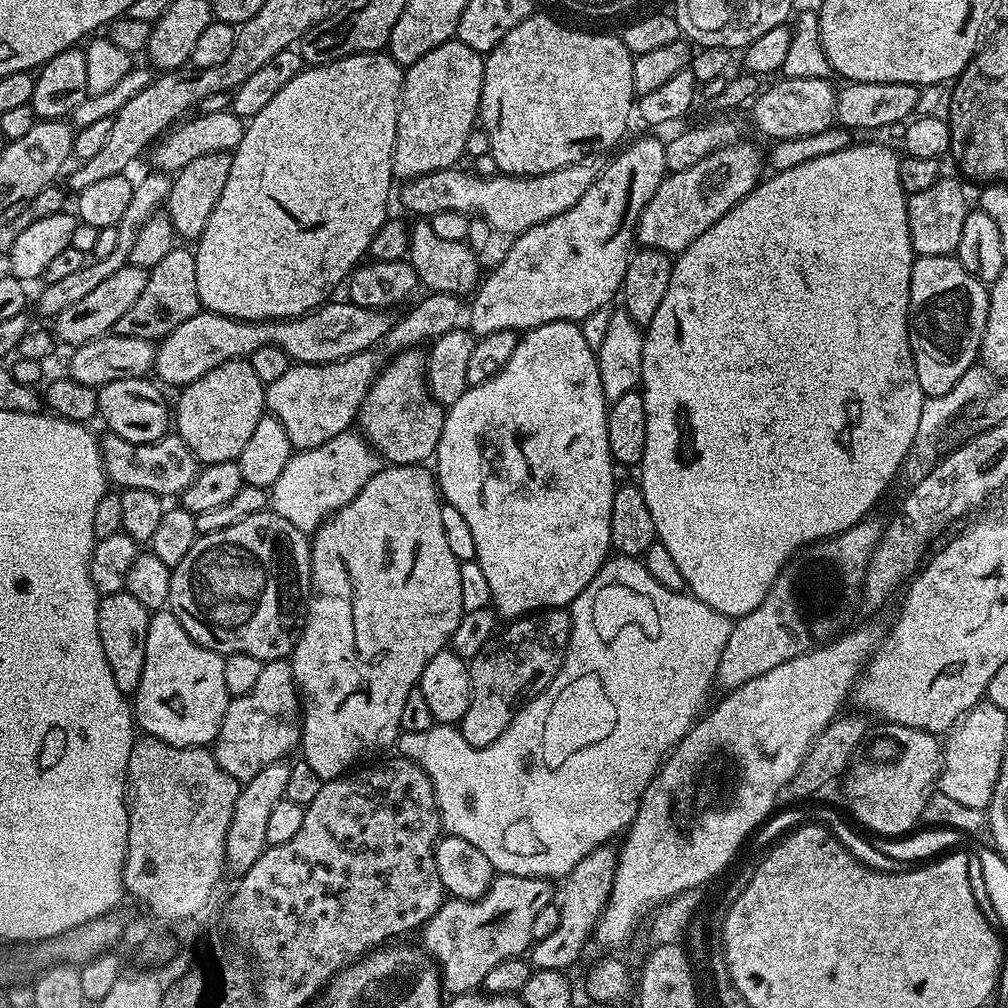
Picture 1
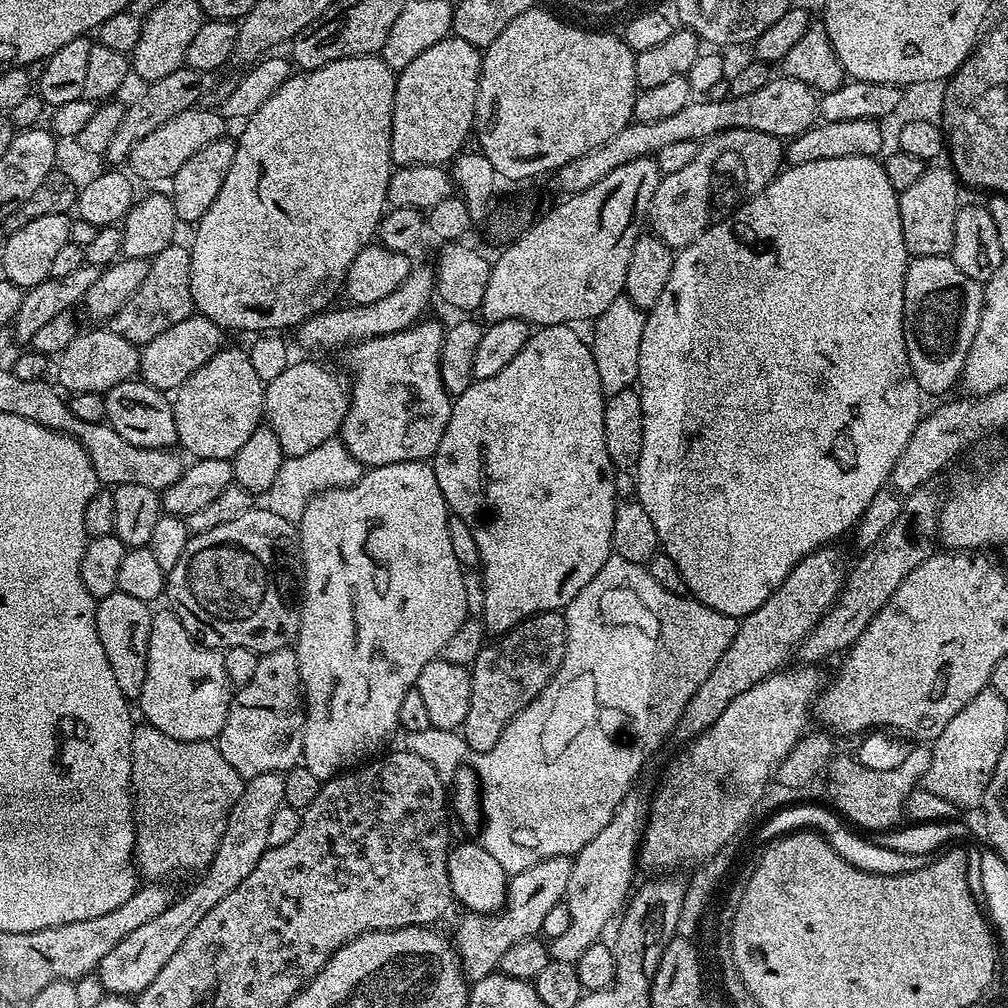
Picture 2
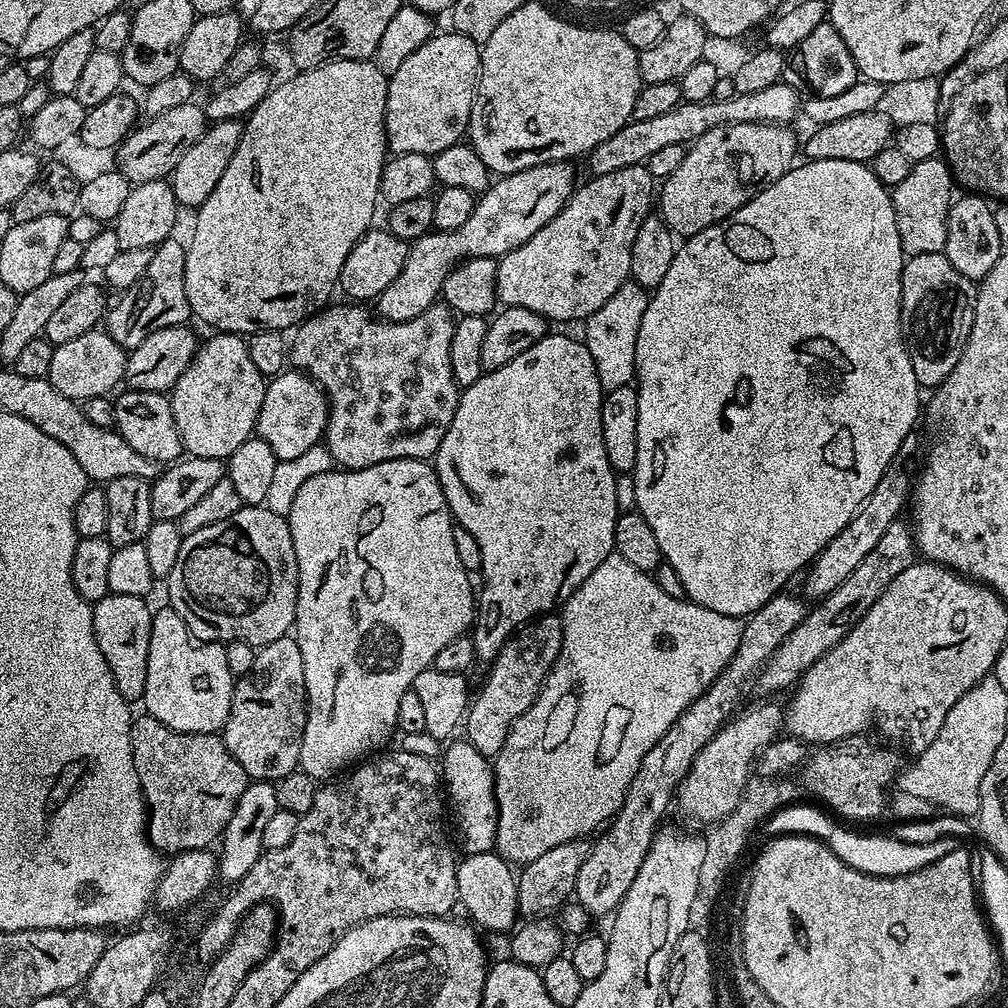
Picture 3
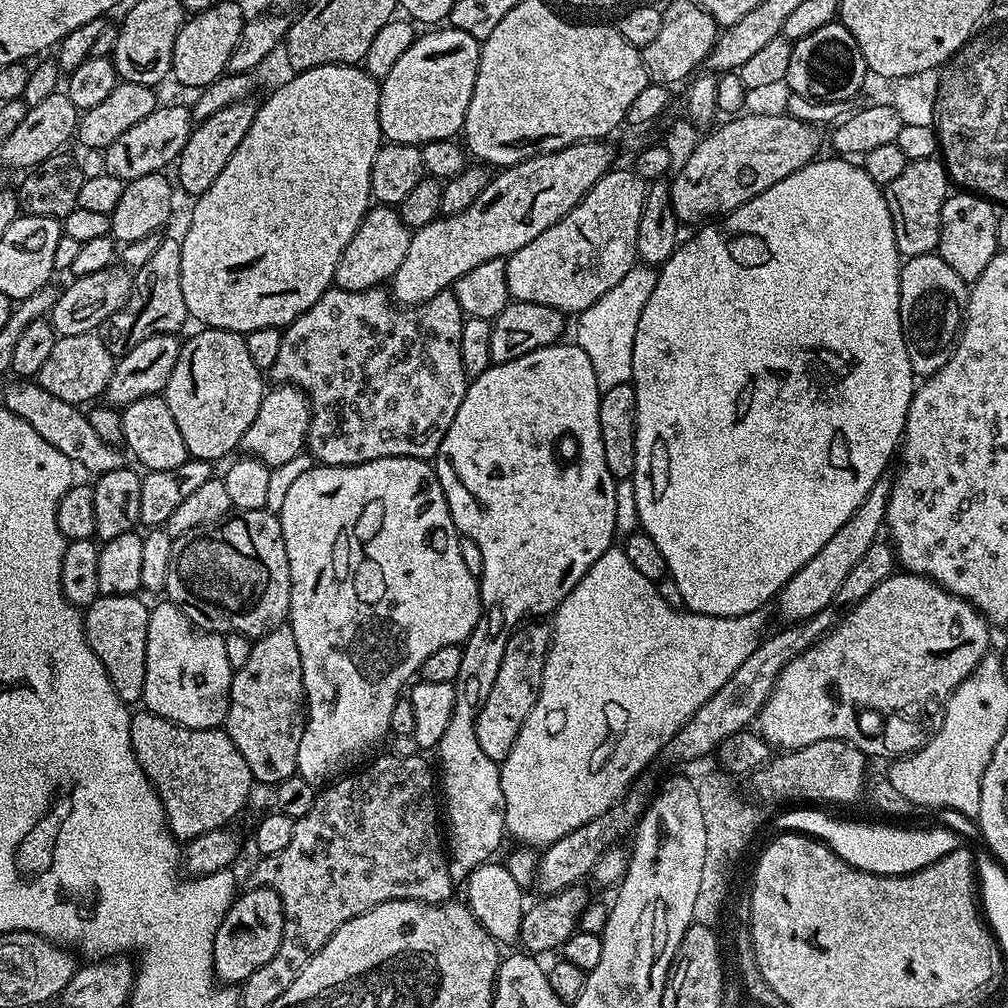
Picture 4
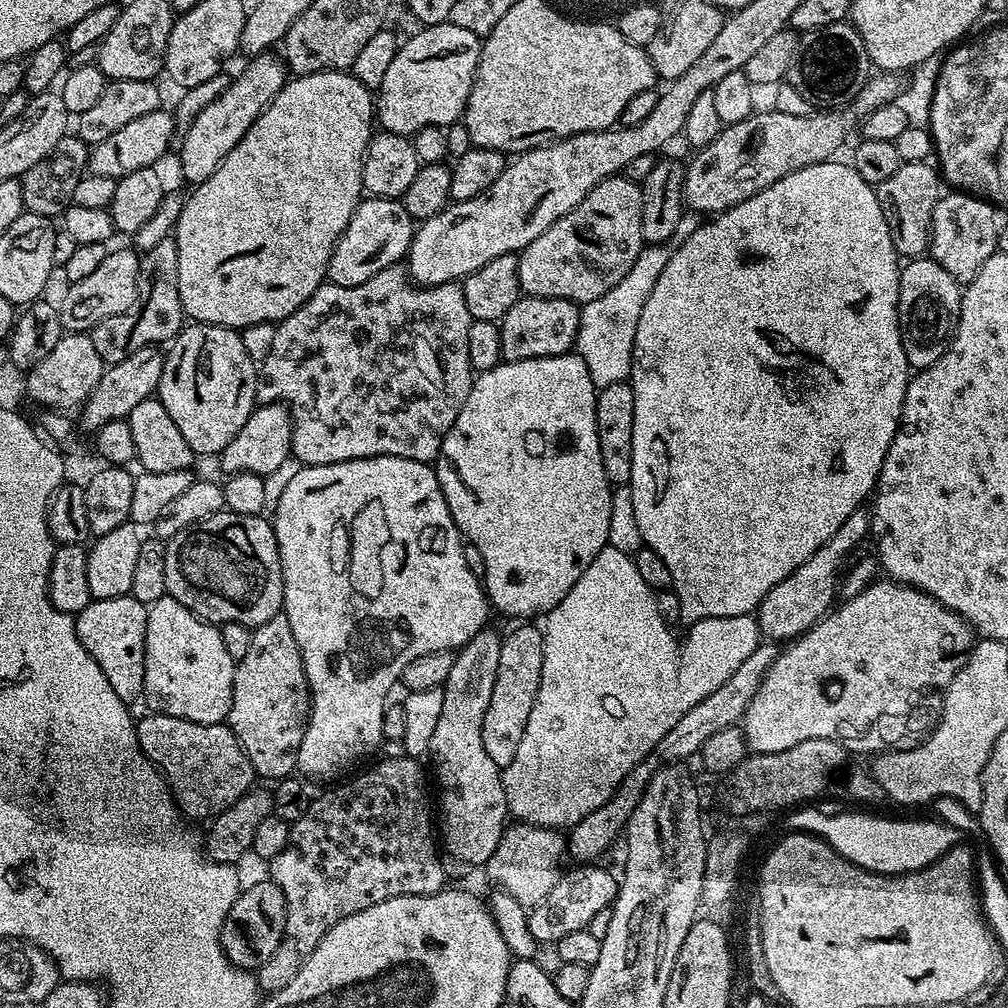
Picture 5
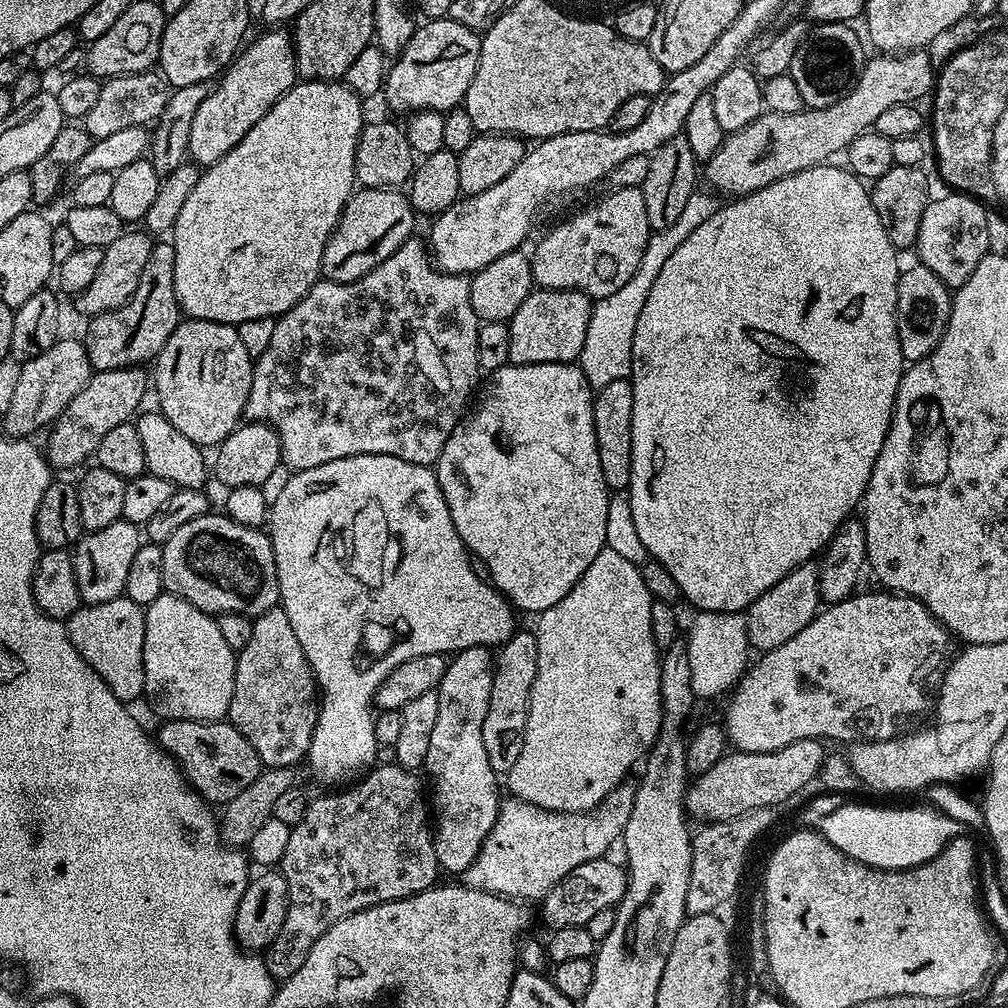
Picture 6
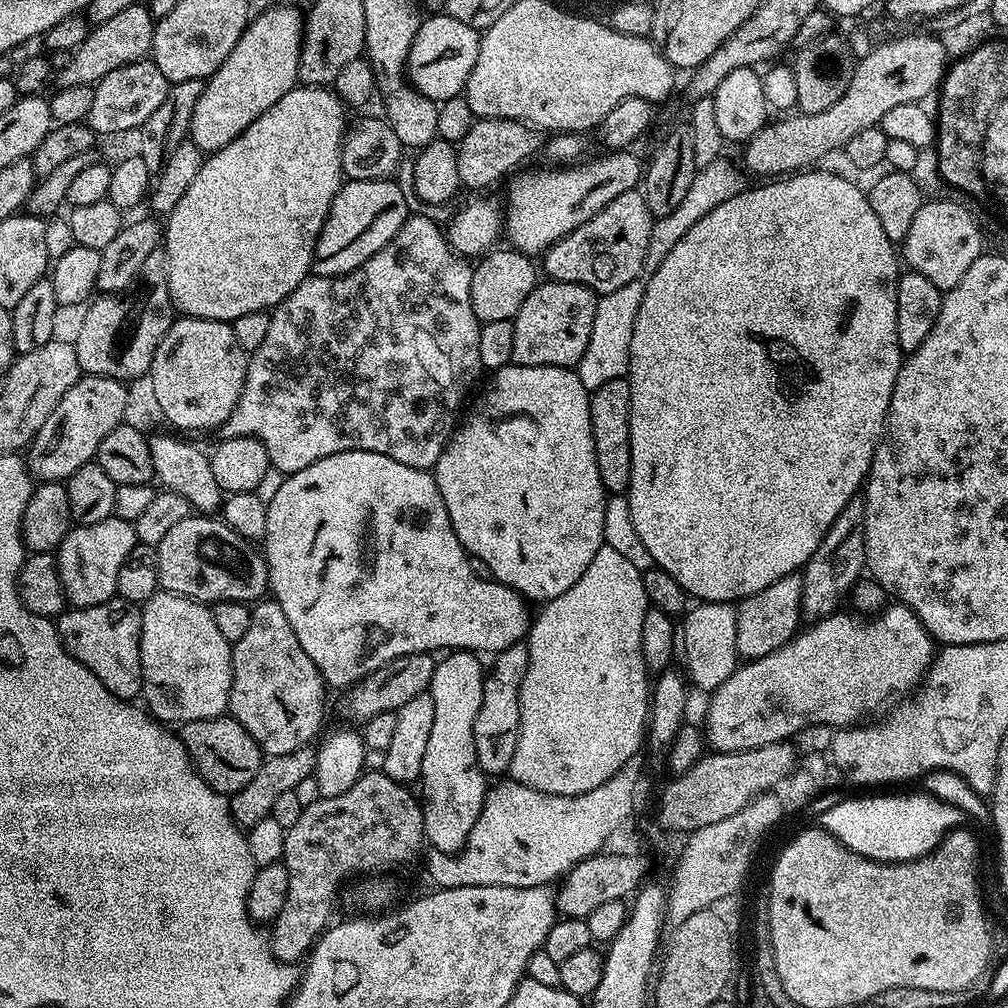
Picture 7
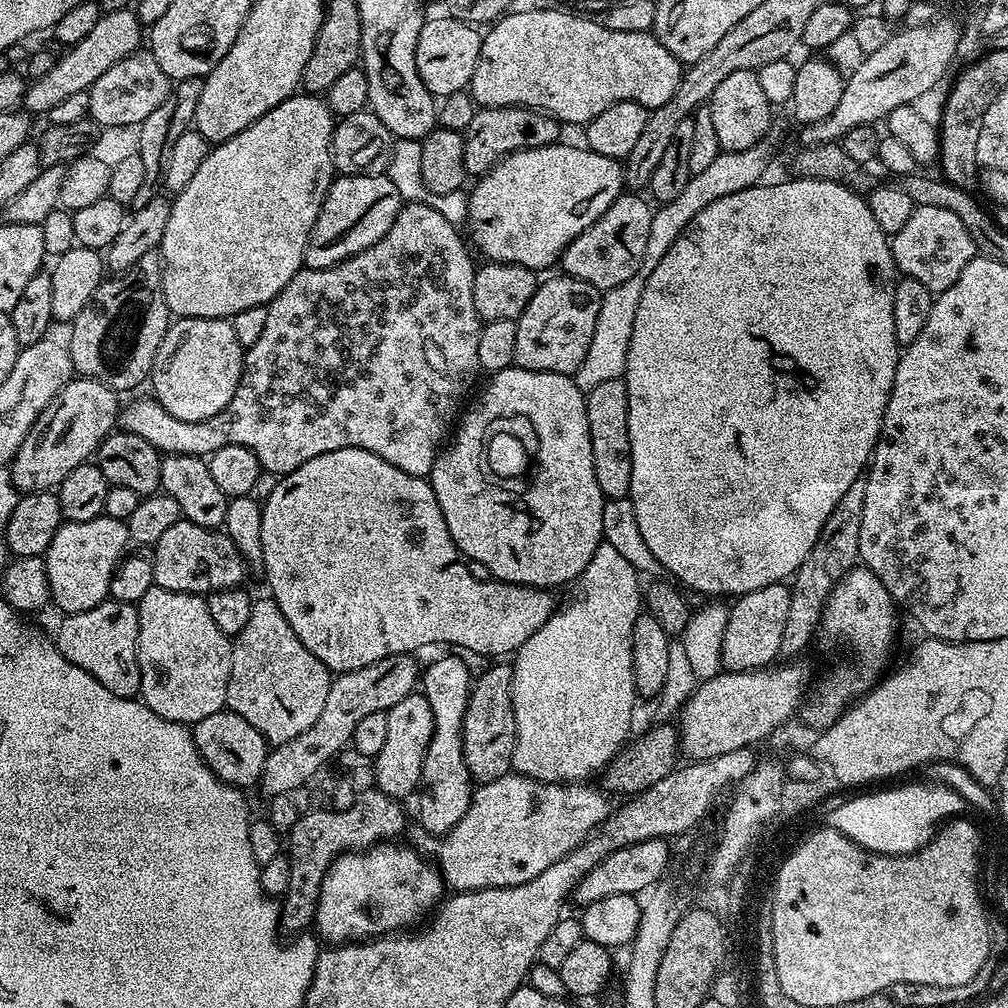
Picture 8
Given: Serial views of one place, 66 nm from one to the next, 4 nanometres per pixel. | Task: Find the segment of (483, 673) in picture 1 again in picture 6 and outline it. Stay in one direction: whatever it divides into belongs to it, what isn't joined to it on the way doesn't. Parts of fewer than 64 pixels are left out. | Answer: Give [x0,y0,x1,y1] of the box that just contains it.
[482,630,538,774]

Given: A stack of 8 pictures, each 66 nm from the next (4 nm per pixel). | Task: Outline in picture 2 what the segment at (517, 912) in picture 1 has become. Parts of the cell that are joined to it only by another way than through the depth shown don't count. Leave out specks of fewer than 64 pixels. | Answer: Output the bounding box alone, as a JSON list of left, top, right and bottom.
[454,856,573,982]

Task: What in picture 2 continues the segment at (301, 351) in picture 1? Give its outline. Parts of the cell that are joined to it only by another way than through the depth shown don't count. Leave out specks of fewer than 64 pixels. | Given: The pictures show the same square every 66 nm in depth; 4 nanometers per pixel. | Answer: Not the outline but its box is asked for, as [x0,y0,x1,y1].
[139,266,435,393]

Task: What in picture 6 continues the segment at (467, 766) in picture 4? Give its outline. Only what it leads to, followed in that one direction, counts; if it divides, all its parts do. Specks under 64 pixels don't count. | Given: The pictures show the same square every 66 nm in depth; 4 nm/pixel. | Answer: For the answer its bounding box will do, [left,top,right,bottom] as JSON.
[423,362,610,874]

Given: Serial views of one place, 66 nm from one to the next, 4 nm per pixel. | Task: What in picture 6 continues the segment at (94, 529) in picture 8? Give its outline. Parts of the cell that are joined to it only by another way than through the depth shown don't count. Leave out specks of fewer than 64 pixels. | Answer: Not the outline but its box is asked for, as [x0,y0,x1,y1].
[71,518,142,604]

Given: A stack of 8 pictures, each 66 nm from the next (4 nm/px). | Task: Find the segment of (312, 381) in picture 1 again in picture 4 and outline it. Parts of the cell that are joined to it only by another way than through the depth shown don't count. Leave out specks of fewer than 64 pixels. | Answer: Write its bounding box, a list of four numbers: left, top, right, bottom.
[239,384,312,468]

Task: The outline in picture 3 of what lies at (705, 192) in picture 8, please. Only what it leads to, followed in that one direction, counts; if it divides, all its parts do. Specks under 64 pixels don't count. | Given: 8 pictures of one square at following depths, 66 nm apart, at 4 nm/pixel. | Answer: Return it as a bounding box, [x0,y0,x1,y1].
[582,282,649,392]

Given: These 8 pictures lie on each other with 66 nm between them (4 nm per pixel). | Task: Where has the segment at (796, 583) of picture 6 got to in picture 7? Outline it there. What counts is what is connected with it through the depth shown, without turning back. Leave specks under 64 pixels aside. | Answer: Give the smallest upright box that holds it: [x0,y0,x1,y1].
[736,574,803,661]

